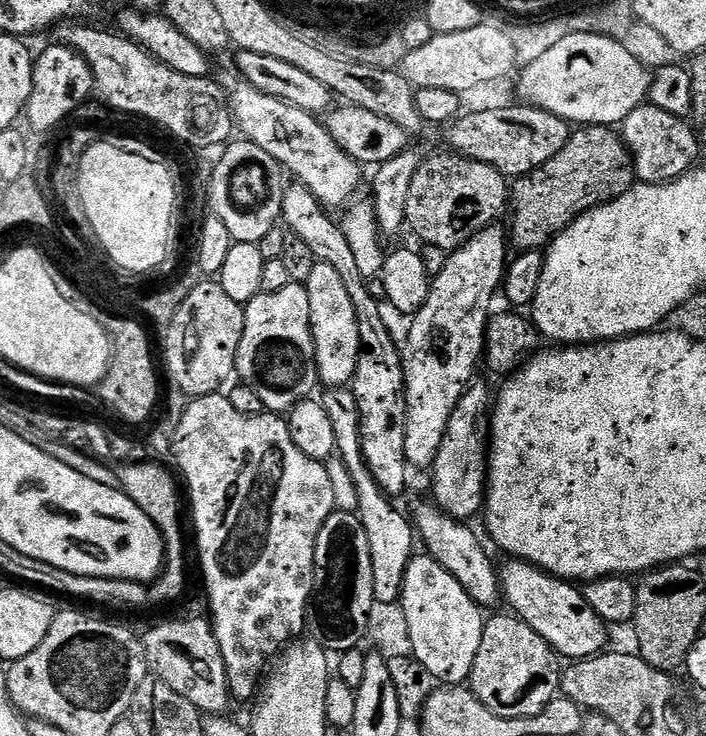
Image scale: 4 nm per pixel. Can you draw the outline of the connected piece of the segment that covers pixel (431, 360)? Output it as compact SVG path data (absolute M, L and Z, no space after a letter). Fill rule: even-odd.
M488 225L487 228L481 228L480 231L474 233L468 237L468 241L462 245L462 247L451 251L447 256L448 260L441 268L437 276L433 277L431 284L429 285L429 291L427 300L423 302L420 309L411 317L411 324L406 336L405 342L402 342L401 358L402 368L404 376L404 398L406 402L406 418L405 418L405 438L404 438L404 450L407 463L414 469L416 468L430 468L434 462L434 458L437 457L437 452L440 449L442 438L445 437L446 426L449 424L450 415L457 408L457 404L464 393L467 391L468 385L473 379L472 376L476 372L476 363L480 364L482 360L483 350L485 348L485 325L490 317L490 309L488 310L488 303L492 300L492 295L497 295L498 287L501 285L501 277L503 277L504 269L510 259L510 240L507 233L500 228L501 225Z

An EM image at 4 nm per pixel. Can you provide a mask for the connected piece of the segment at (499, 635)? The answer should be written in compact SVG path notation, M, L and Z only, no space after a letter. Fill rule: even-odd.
M515 614L489 615L482 630L482 646L470 677L470 687L482 703L502 718L530 718L542 714L560 692L561 657L529 624Z

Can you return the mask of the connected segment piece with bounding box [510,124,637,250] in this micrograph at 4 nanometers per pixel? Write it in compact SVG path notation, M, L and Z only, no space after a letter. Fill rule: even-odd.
M602 124L577 127L558 154L511 185L511 243L520 250L543 249L584 212L626 194L636 179L633 156L615 127Z

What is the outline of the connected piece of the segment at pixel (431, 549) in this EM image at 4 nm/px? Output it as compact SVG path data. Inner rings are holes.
M427 503L417 506L414 512L416 520L413 516L415 529L426 546L425 551L462 583L466 594L470 594L470 598L474 598L474 602L480 605L481 609L492 610L488 608L501 603L502 589L498 568L492 565L492 560L484 549L485 541L480 541L468 528L469 525L446 515L439 505Z

